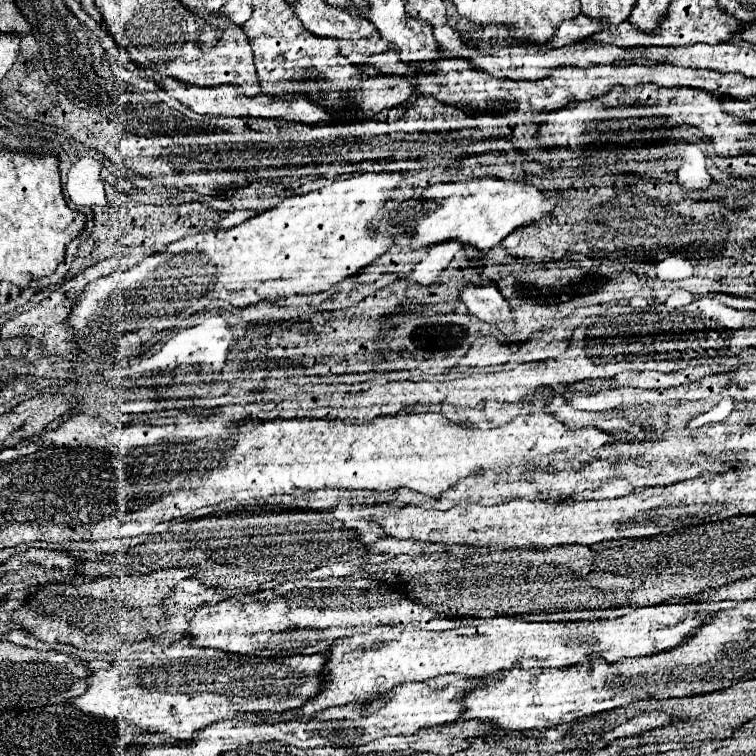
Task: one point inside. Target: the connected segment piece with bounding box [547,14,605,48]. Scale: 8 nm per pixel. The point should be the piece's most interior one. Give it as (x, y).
(581, 27)

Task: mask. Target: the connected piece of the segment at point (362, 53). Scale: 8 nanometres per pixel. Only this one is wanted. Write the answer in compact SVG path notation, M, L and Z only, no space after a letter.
M385 38L377 40L339 40L341 54L349 58L351 64L363 64L365 56L375 54L375 52L385 52L389 48Z

